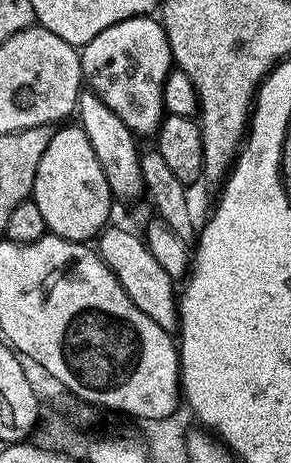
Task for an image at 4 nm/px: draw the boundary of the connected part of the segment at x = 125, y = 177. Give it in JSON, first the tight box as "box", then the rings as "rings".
{"box":[76,90,146,201],"rings":[[[89,90],[79,92],[76,116],[82,119],[79,120],[80,127],[84,130],[84,134],[88,134],[88,142],[92,142],[92,150],[96,150],[96,158],[100,162],[100,170],[104,170],[104,178],[110,187],[111,197],[115,201],[143,199],[146,188],[144,178],[141,177],[140,155],[134,154],[130,164],[113,164],[114,156],[122,160],[126,152],[137,153],[139,151],[139,141],[134,132],[128,130],[128,126],[120,122],[120,117],[109,106],[104,106],[104,102],[96,93]]]}

